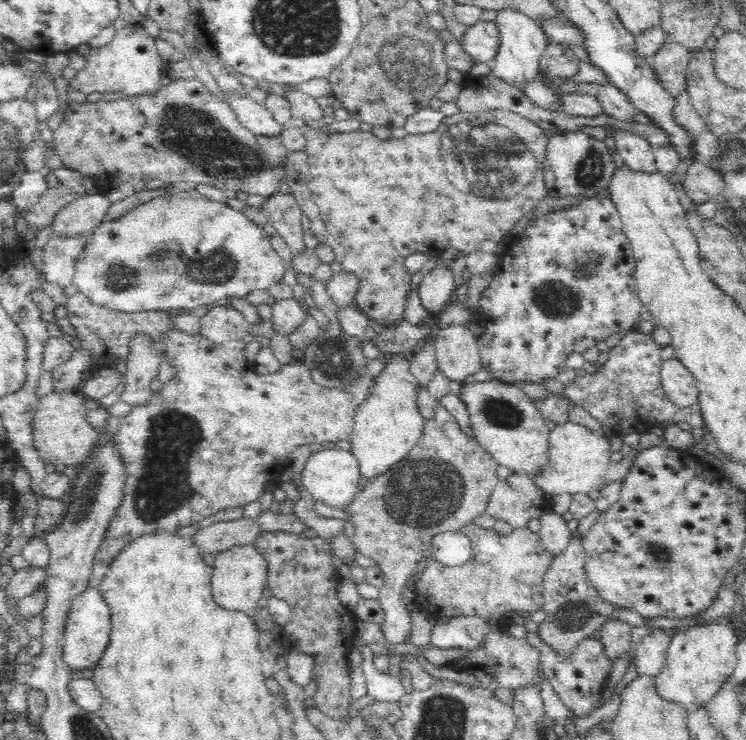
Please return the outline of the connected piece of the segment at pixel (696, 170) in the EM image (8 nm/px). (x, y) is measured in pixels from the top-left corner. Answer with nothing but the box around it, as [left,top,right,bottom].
[682,161,724,206]

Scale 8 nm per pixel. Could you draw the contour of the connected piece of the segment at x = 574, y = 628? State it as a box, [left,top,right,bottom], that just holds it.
[537,536,615,656]

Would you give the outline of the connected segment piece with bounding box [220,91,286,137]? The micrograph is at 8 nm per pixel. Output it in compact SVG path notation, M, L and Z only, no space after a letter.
M232 91L220 93L220 96L224 101L229 102L239 121L255 135L275 137L280 136L286 129L286 124L276 122L267 107L257 104L250 96L235 95Z

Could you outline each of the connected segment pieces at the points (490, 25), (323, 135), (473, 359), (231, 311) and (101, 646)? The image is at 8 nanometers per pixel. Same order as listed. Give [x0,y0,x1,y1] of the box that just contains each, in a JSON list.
[[460,21,500,64],[302,110,548,329],[435,326,481,382],[199,305,252,344],[62,587,111,669]]

